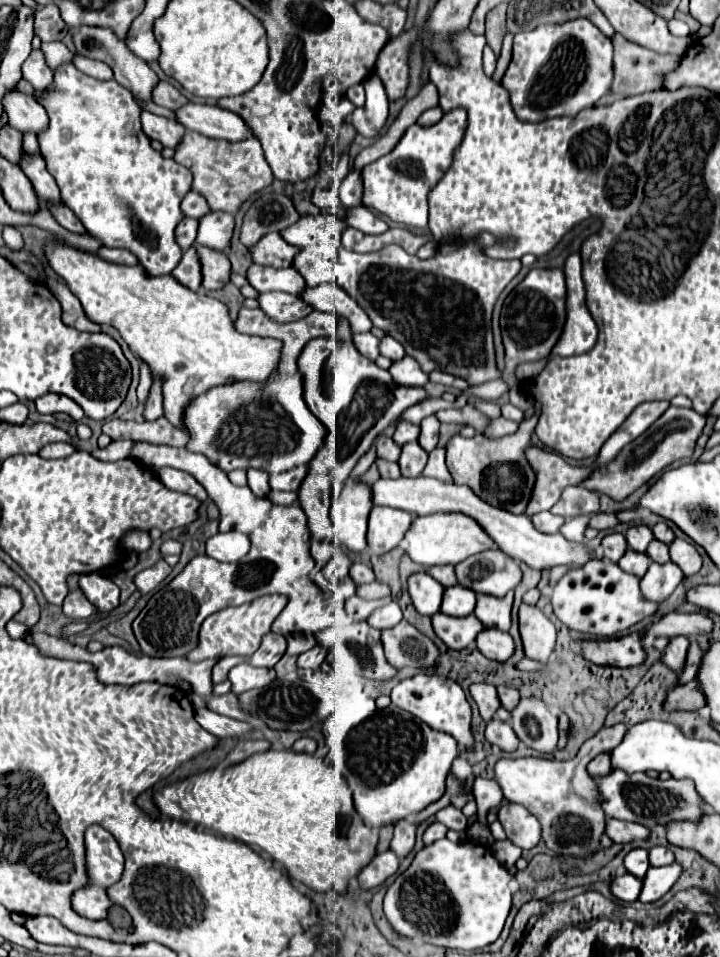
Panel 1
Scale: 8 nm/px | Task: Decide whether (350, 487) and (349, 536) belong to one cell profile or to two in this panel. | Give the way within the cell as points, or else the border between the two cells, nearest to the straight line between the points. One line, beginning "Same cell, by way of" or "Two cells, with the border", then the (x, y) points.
Same cell, by way of (348, 512)

